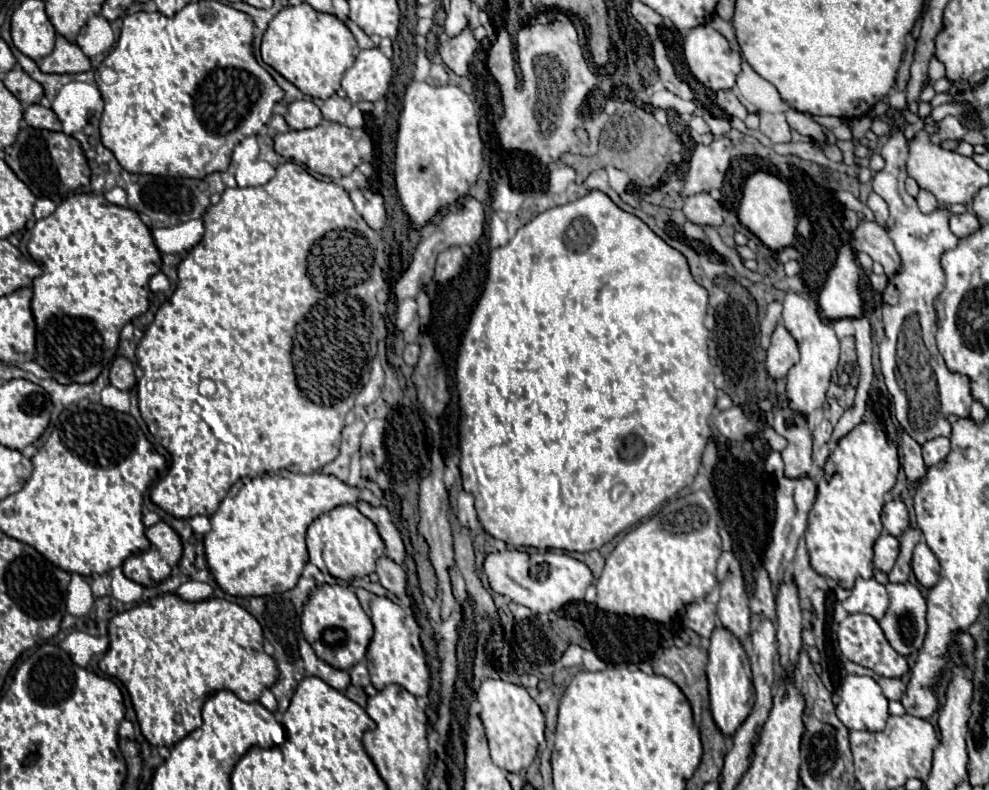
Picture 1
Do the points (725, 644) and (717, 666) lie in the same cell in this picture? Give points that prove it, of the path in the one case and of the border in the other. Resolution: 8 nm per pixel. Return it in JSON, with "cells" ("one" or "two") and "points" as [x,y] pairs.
{"cells":"one","points":[[715,654]]}

